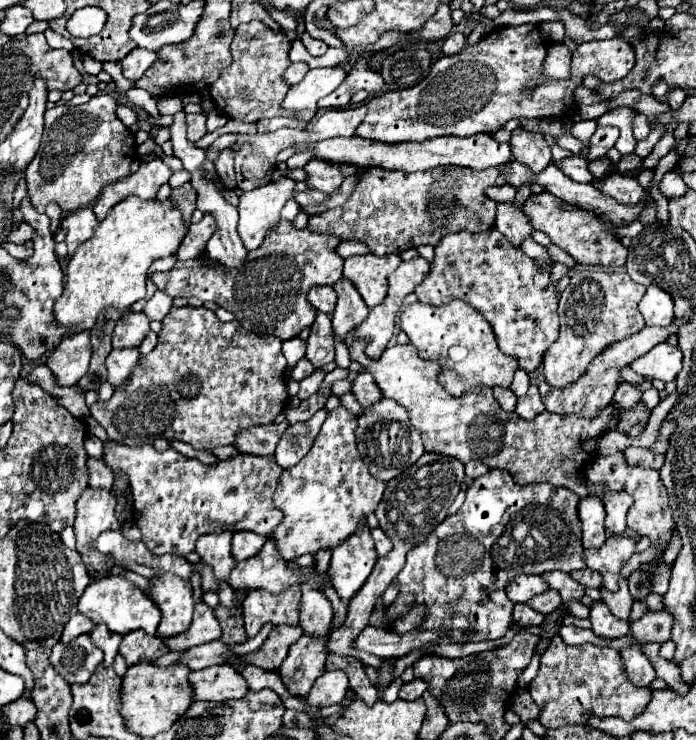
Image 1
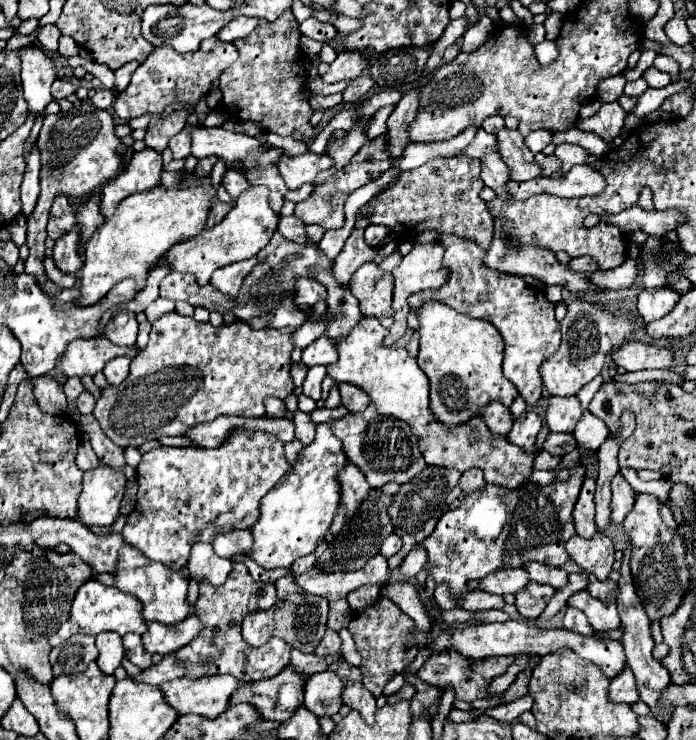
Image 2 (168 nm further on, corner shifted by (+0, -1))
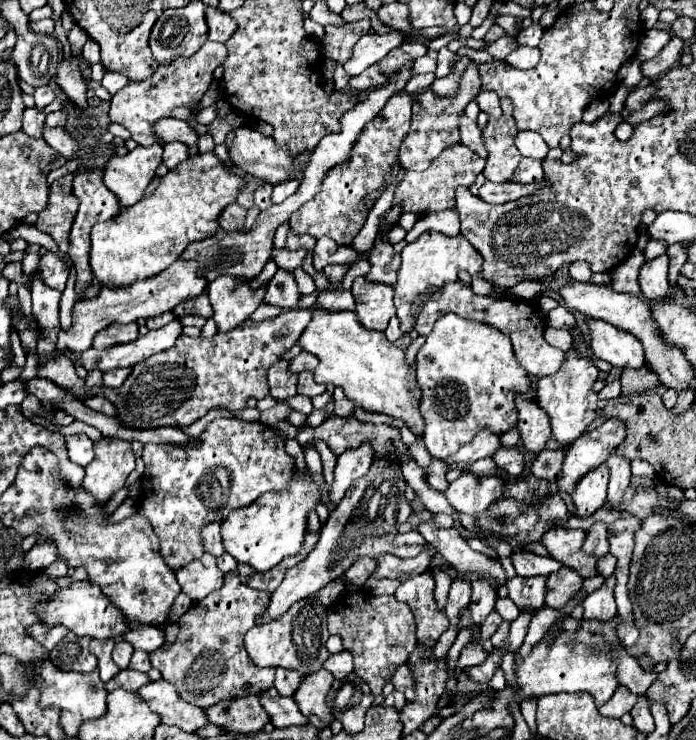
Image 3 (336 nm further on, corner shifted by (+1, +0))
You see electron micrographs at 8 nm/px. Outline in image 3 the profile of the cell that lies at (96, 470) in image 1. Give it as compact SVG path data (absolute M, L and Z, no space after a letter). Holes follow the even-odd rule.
M73 435L67 439L69 459L81 467L87 467L93 461L93 441L87 435Z

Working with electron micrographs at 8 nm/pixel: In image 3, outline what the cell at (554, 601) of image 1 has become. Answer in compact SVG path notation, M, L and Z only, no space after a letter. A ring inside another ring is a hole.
M513 577L507 581L509 599L521 611L539 611L545 605L547 593L547 579L545 577Z

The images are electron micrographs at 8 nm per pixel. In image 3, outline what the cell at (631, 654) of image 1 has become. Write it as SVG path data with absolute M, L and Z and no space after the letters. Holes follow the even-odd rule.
M619 687L613 693L613 697L605 705L599 707L599 711L601 711L601 715L607 715L607 717L621 717L623 713L631 711L631 707L637 703L637 699L639 699L639 695L627 691L627 687Z

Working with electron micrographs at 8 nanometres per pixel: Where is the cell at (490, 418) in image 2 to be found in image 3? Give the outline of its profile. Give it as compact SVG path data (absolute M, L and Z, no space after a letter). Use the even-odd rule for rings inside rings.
M489 429L479 431L473 441L469 445L465 445L463 449L459 449L455 455L445 459L445 465L451 469L451 463L459 463L459 461L467 461L467 463L475 463L477 459L483 457L491 457L501 445L501 439L497 433L491 433Z

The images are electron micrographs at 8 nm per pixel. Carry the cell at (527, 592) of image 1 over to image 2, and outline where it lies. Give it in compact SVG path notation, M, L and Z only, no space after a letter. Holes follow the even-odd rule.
M500 568L484 580L476 580L476 588L490 594L516 594L528 584L528 574L522 568Z

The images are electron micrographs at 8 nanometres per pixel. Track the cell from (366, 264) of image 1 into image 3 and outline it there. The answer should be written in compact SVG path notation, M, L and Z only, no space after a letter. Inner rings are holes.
M357 277L353 281L351 293L357 303L359 323L367 329L385 331L389 319L395 315L393 305L393 287L385 283L373 283L367 277Z

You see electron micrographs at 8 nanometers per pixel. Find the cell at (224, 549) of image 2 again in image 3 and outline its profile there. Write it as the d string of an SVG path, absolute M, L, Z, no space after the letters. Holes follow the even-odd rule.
M209 523L203 529L203 543L205 543L205 551L209 551L215 557L221 557L225 553L223 539L221 539L221 525L219 523Z

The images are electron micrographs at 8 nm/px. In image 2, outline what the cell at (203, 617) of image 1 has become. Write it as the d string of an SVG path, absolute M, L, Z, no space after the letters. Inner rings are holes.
M188 616L180 624L172 624L172 626L150 622L148 630L142 634L142 646L150 654L176 652L182 646L186 646L200 630L202 630L202 624L196 616Z

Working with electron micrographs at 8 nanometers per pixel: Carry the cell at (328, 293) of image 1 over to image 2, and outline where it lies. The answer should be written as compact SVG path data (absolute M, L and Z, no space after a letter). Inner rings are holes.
M296 280L296 304L316 304L326 298L326 288L316 280Z

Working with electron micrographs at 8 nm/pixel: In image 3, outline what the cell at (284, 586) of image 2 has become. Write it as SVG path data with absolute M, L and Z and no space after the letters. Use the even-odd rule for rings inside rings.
M373 461L367 475L363 475L363 479L357 479L347 489L347 495L343 497L339 507L331 511L329 521L321 529L315 549L299 565L287 569L281 585L275 589L275 595L271 597L267 615L263 615L259 623L265 623L267 619L275 619L283 615L291 607L291 603L317 593L327 583L343 575L359 557L375 557L383 553L393 553L397 557L419 555L423 547L417 547L417 545L393 547L391 545L393 537L397 535L399 525L405 523L407 517L411 515L411 505L403 497L405 487L407 485L403 483L403 475L399 475L399 467L395 467L395 463L375 463Z

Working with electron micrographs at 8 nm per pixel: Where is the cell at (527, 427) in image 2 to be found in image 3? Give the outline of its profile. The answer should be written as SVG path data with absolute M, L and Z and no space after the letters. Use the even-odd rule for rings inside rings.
M499 447L493 455L497 467L505 469L511 477L517 477L525 467L525 455L519 447Z

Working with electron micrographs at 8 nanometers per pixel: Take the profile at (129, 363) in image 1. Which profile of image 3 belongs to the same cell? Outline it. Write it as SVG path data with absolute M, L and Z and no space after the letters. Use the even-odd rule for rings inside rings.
M111 369L111 371L107 371L105 375L103 375L103 385L105 387L119 387L125 379L127 379L127 375L131 373L131 369Z

